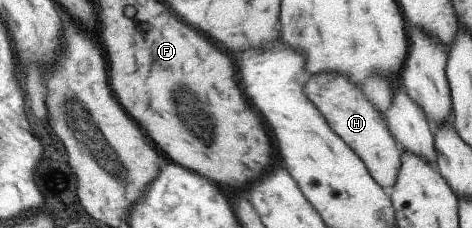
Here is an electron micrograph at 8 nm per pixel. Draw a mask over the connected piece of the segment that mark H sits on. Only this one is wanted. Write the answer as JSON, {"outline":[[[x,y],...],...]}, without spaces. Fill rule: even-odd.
{"outline":[[[326,71],[320,75],[312,75],[304,87],[304,93],[310,99],[310,103],[320,111],[320,115],[326,119],[328,127],[362,161],[372,181],[388,192],[394,185],[400,169],[401,151],[394,137],[386,129],[385,119],[370,105],[361,89],[350,83],[346,75],[330,75],[330,71]]]}

